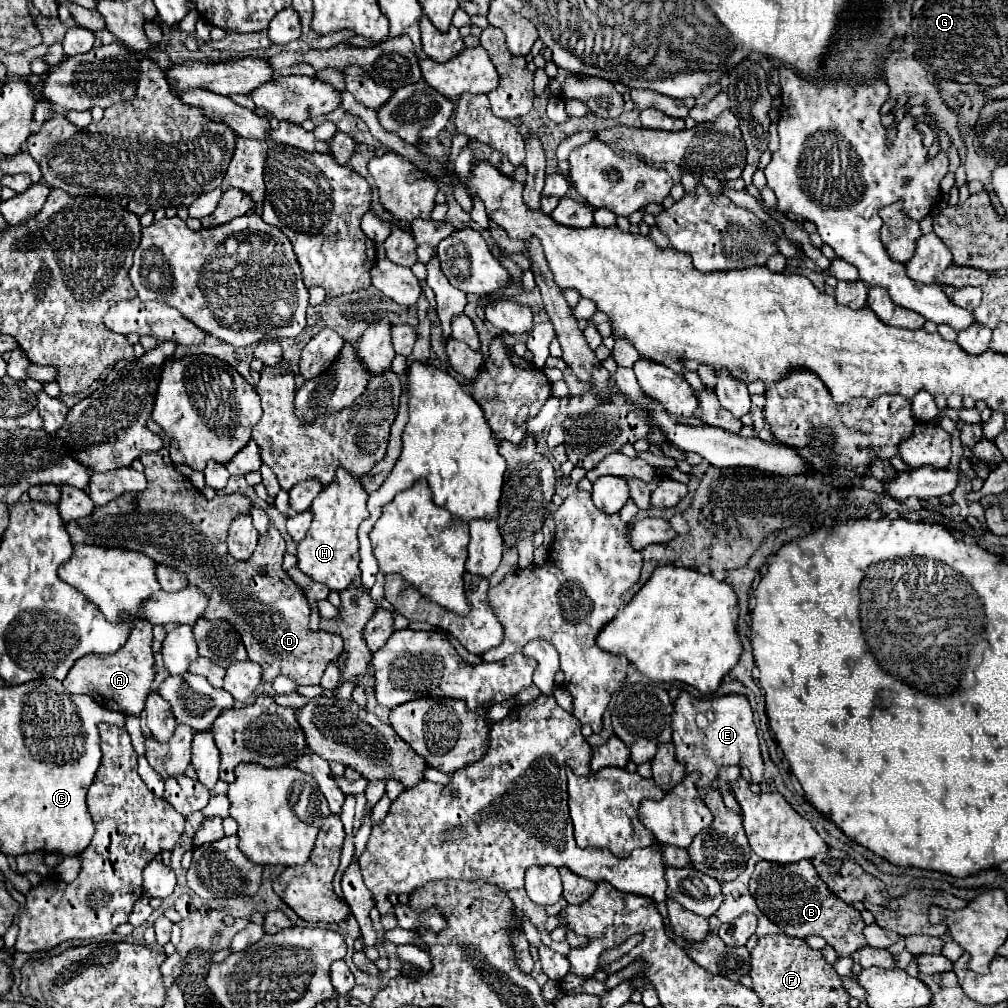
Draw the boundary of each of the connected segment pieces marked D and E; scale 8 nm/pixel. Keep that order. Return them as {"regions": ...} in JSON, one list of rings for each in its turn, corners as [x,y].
{"regions":[[[[166,446],[158,452],[142,454],[140,462],[148,480],[146,492],[120,496],[116,504],[96,508],[94,516],[68,524],[66,530],[72,542],[136,550],[144,552],[156,564],[176,568],[188,580],[188,586],[196,586],[208,596],[208,606],[200,618],[210,620],[220,616],[228,620],[240,632],[248,658],[262,666],[266,682],[270,682],[270,676],[284,674],[296,684],[320,684],[326,666],[338,660],[344,644],[334,634],[312,634],[308,630],[310,606],[304,592],[282,570],[286,544],[278,528],[270,524],[250,560],[240,562],[230,556],[226,536],[232,520],[240,514],[250,514],[254,502],[240,492],[226,494],[224,500],[206,500],[192,486],[190,478],[176,472]]],[[[682,694],[674,702],[672,712],[672,742],[676,746],[676,758],[686,766],[686,772],[700,772],[698,788],[716,780],[722,766],[738,764],[752,772],[752,782],[760,782],[764,774],[764,762],[758,748],[758,736],[754,726],[752,708],[746,696],[728,694],[712,700],[698,700],[690,694]]]]}

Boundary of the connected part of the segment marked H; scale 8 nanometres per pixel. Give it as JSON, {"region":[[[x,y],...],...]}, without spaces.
{"region":[[[338,470],[332,484],[322,488],[322,492],[312,502],[310,510],[314,514],[314,520],[306,538],[298,544],[296,566],[314,582],[326,584],[328,590],[342,592],[352,584],[354,578],[360,576],[358,526],[362,524],[362,520],[370,516],[366,508],[366,500],[368,500],[368,494],[360,486],[360,482],[354,480],[346,470]]]}

